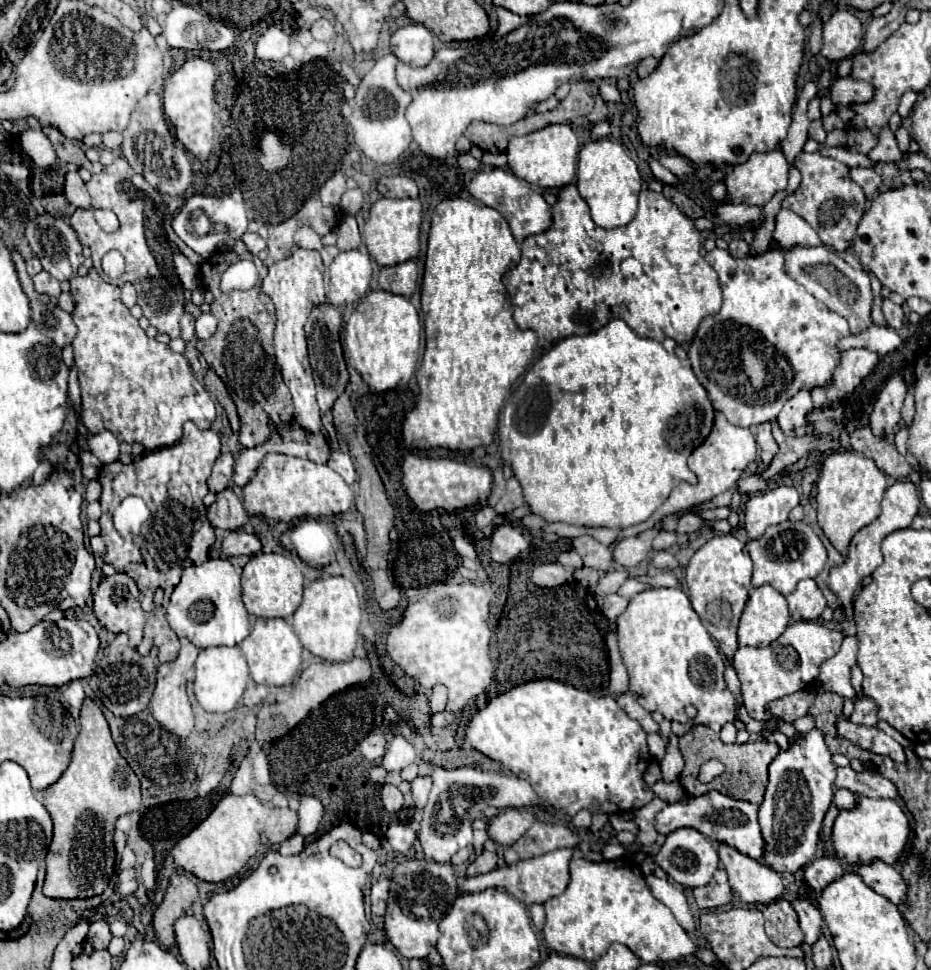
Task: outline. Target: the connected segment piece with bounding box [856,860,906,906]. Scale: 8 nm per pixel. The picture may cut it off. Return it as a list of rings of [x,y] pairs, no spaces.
[[[874,860],[868,864],[856,864],[856,872],[864,880],[864,884],[868,884],[874,892],[886,896],[896,906],[906,900],[906,886],[894,866],[888,866],[882,860]]]

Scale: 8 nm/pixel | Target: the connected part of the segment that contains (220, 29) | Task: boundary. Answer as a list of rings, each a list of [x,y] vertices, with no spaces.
[[[186,4],[174,6],[166,16],[164,34],[168,38],[168,46],[182,50],[226,50],[236,40],[236,32],[230,26]]]

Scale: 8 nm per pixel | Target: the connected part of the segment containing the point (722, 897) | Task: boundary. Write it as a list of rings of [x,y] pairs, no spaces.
[[[722,868],[716,870],[710,884],[706,884],[702,888],[694,888],[694,898],[696,898],[696,904],[706,910],[728,904],[732,900],[732,888],[726,880],[726,872]]]

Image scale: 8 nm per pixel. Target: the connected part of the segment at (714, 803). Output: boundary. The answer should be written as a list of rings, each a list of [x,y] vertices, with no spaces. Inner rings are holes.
[[[706,792],[702,796],[690,798],[688,802],[674,802],[668,804],[662,812],[656,814],[654,820],[656,832],[668,836],[678,828],[696,828],[698,832],[702,832],[706,838],[710,838],[712,842],[718,844],[728,844],[732,848],[736,848],[738,852],[760,860],[762,858],[762,834],[760,834],[760,826],[758,826],[758,806],[750,804],[750,802],[742,802],[742,800],[734,800],[730,796],[724,796],[720,792]]]

